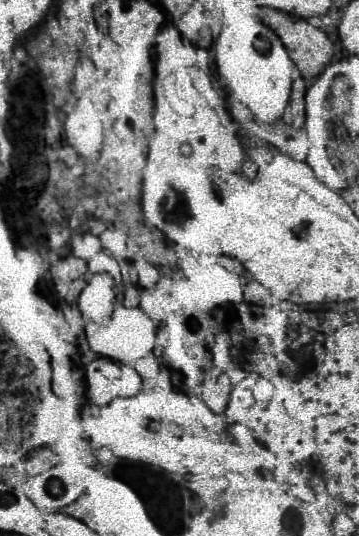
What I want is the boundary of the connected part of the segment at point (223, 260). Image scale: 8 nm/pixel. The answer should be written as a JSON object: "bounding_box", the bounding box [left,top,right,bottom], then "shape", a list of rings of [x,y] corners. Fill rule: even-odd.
{"bounding_box":[219,256,245,274],"shape":[[[219,256],[219,264],[221,264],[223,268],[227,268],[227,270],[231,270],[231,272],[235,272],[235,274],[243,274],[243,272],[245,272],[245,268],[243,268],[243,264],[241,264],[239,260],[235,260],[235,258],[231,258],[231,256]]]}

